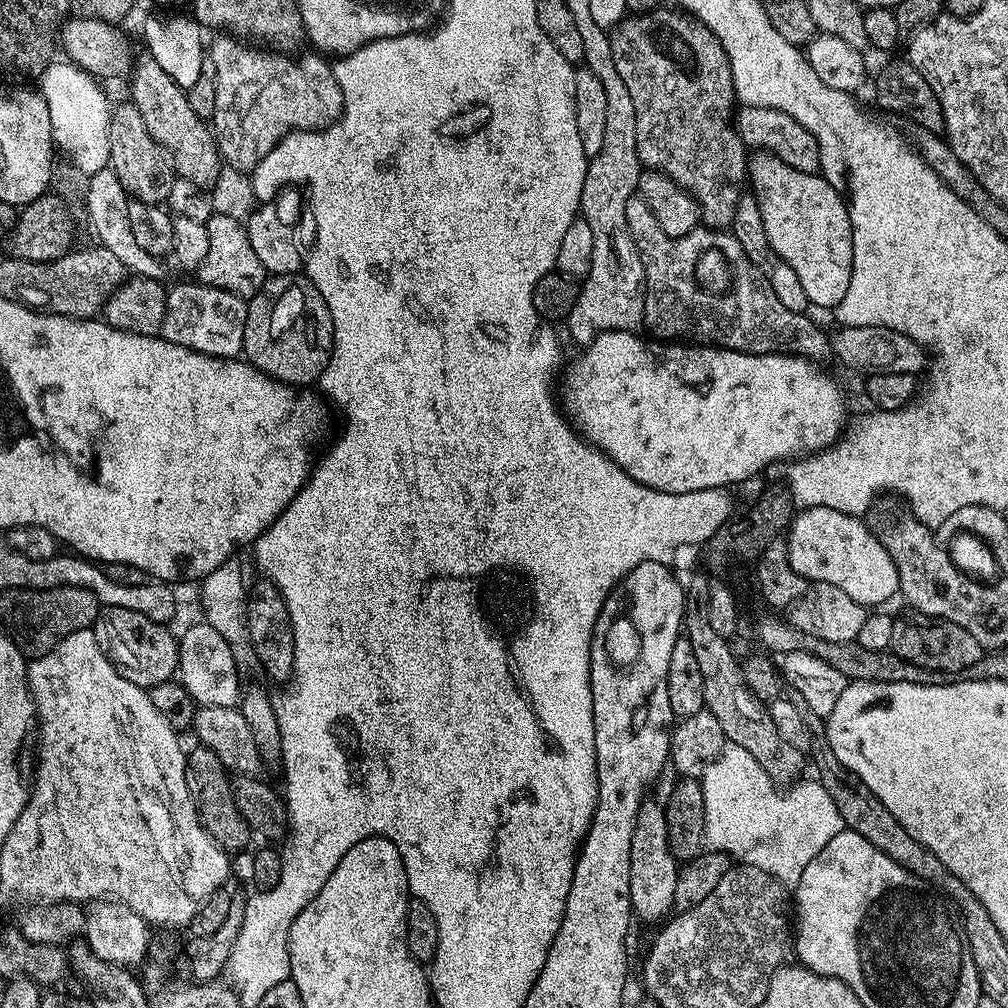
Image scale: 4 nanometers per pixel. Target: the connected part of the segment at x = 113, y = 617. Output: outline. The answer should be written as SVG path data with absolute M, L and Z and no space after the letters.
M101 607L94 625L100 648L112 659L116 669L130 682L145 690L153 690L177 675L180 666L180 642L167 623L146 618L129 608Z

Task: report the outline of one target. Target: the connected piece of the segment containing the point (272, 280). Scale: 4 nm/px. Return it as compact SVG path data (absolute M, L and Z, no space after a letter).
M269 275L247 301L243 359L272 380L289 386L315 385L332 357L332 315L307 275Z

